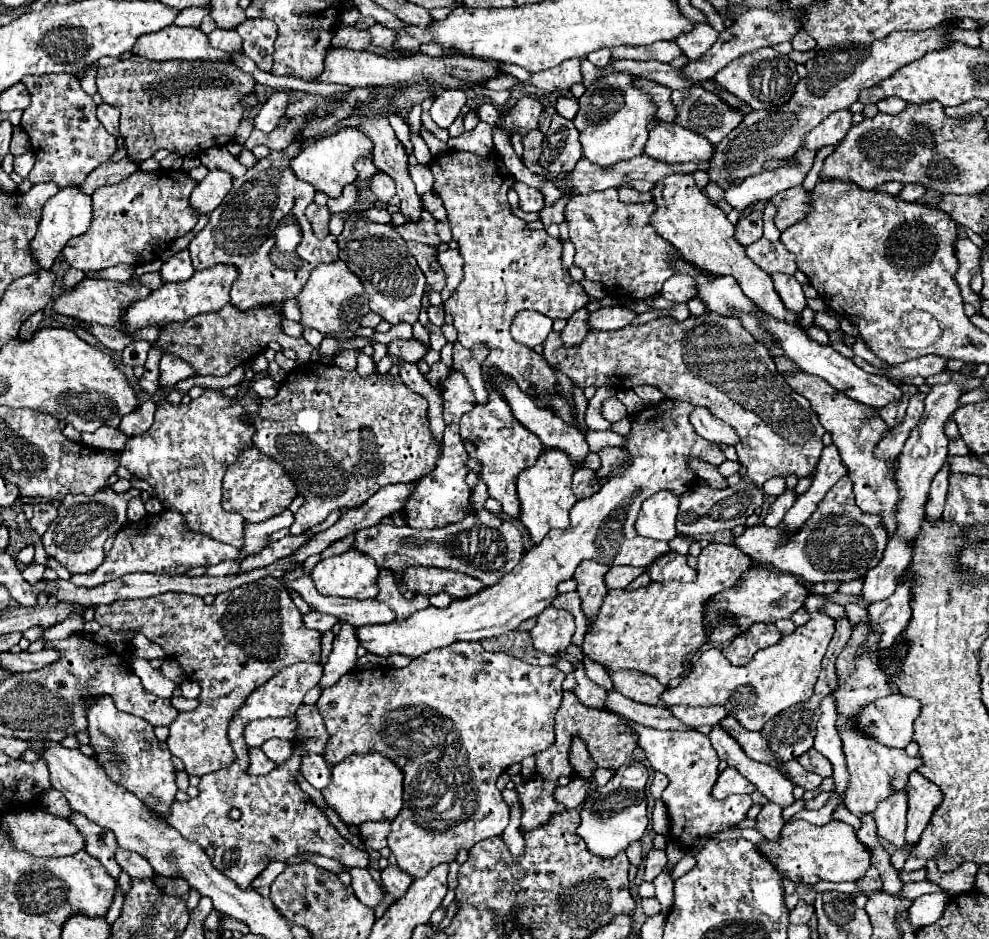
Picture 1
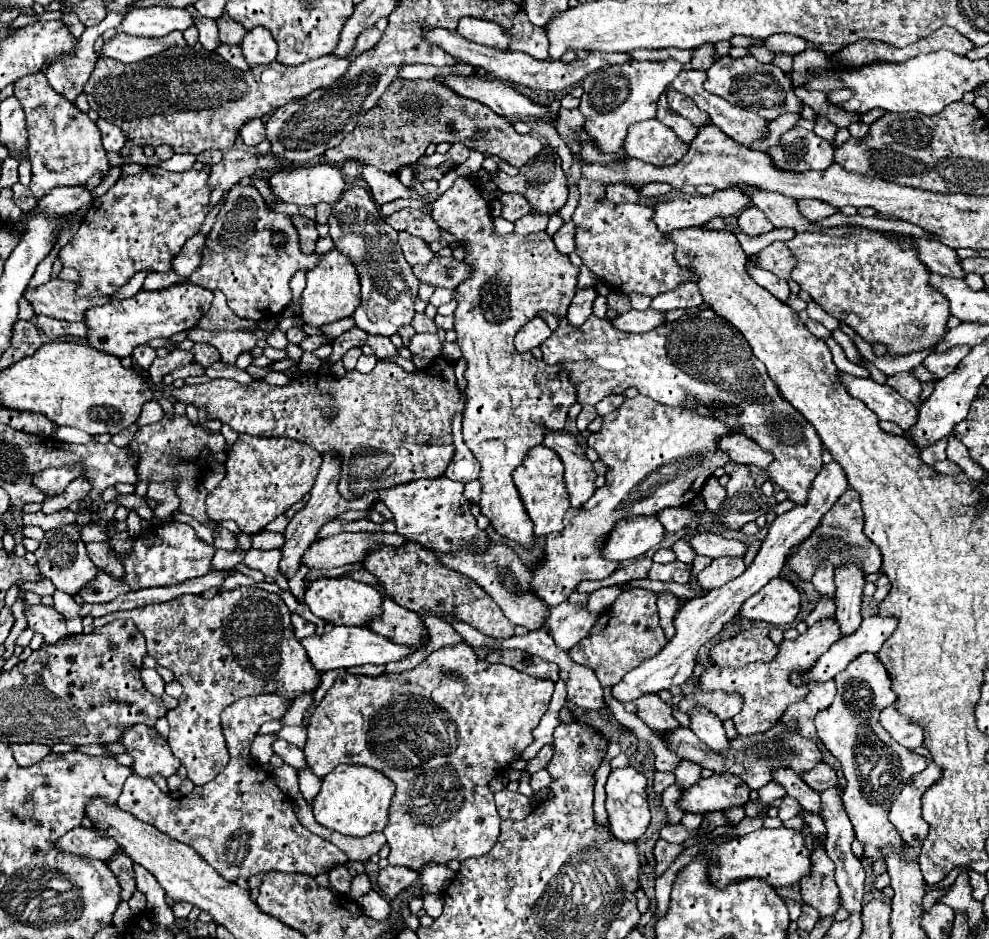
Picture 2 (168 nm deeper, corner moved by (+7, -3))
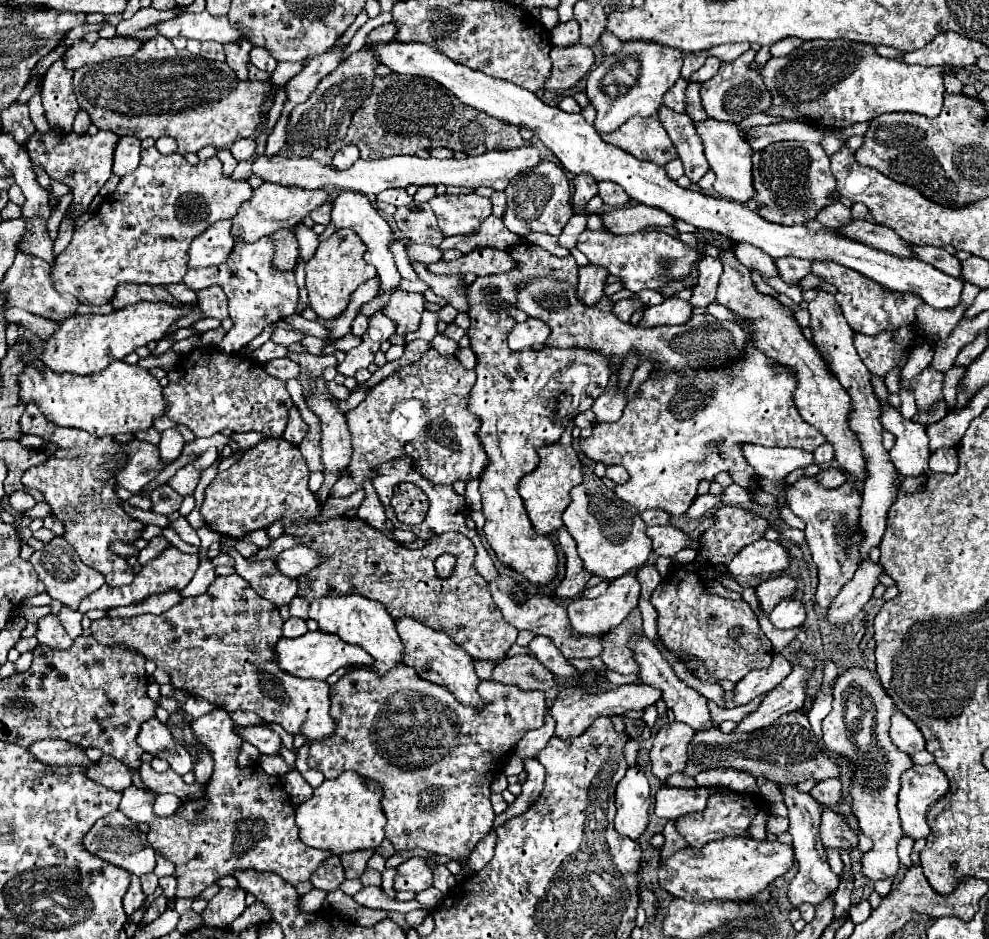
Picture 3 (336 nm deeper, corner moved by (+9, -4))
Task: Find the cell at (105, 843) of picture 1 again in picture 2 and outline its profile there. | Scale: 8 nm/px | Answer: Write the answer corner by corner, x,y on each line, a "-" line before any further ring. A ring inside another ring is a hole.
120,854
108,862
112,872
116,872
116,878
120,880
122,886
122,900
130,900
132,894
136,892
136,882
134,882
134,862
126,856

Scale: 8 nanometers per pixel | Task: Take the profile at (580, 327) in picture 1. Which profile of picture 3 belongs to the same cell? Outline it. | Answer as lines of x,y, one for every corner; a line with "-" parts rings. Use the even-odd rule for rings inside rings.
586,265
580,269
580,283
578,283
578,301
586,305
594,305
604,297
604,281
608,273
598,265

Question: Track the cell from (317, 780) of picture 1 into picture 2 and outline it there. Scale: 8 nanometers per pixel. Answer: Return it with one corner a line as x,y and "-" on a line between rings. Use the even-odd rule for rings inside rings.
276,738
276,740
272,742
272,750
274,750
274,754
278,754
286,764
294,766
296,770
302,770
302,768
308,766
306,760
304,760
304,752
302,752
300,748
288,744
288,742
282,740
282,738

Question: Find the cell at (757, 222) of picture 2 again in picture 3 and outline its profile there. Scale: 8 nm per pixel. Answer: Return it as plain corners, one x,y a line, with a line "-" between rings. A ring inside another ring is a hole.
782,141
772,143
752,155
752,173
756,195
748,201
748,209
762,219
778,225
802,225
816,217
816,213
838,201
836,181
830,173
830,157
820,143

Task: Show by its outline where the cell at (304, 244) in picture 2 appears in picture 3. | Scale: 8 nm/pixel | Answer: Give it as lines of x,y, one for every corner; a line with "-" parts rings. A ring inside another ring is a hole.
278,229
272,239
276,241
276,251
274,251
274,265
278,269
294,269
300,257
298,249
298,239
292,229

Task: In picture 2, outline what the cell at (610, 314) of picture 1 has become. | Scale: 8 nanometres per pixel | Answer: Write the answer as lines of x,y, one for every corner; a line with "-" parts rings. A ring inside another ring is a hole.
648,308
644,312
630,310
630,312
620,314
616,320
612,320
612,324
622,332
650,332
666,324
666,316
664,312
658,312
654,308

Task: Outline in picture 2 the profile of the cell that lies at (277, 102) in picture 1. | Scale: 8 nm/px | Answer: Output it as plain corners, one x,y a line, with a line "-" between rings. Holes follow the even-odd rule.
250,120
248,124
244,124
244,128
240,130
240,138
246,146
256,146
266,138
266,130
262,120

